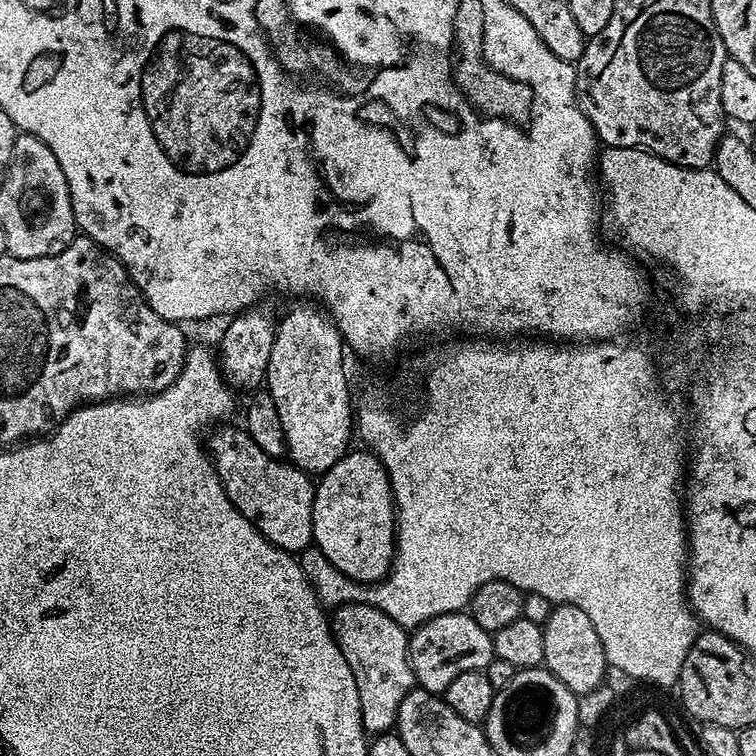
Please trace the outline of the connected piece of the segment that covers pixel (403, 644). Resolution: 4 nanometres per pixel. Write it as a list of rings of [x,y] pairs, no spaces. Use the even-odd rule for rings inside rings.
[[[353,602],[337,607],[335,612],[334,635],[336,644],[342,650],[346,662],[350,662],[350,670],[356,679],[365,733],[391,733],[396,727],[396,715],[402,706],[402,698],[406,698],[406,694],[412,691],[414,687],[412,661],[408,654],[409,635],[405,629],[395,624],[384,612],[379,612],[377,608],[373,608],[371,604]]]

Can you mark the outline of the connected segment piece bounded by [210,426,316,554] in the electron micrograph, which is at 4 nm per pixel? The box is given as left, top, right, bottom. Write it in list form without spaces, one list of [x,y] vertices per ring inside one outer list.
[[[228,426],[217,427],[211,433],[210,455],[225,494],[271,544],[284,552],[302,553],[313,543],[312,507],[316,497],[313,477],[291,462],[267,456],[243,427],[224,427]]]

